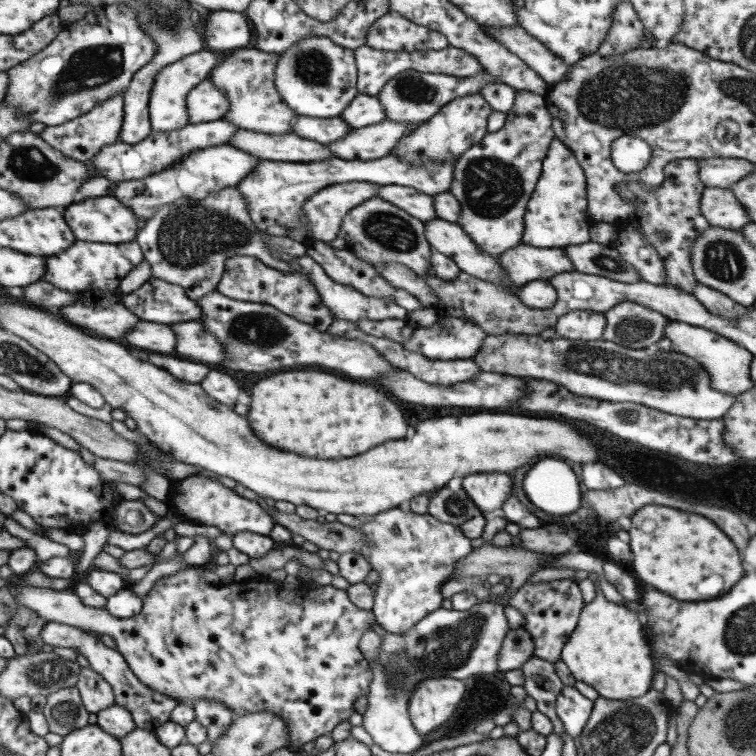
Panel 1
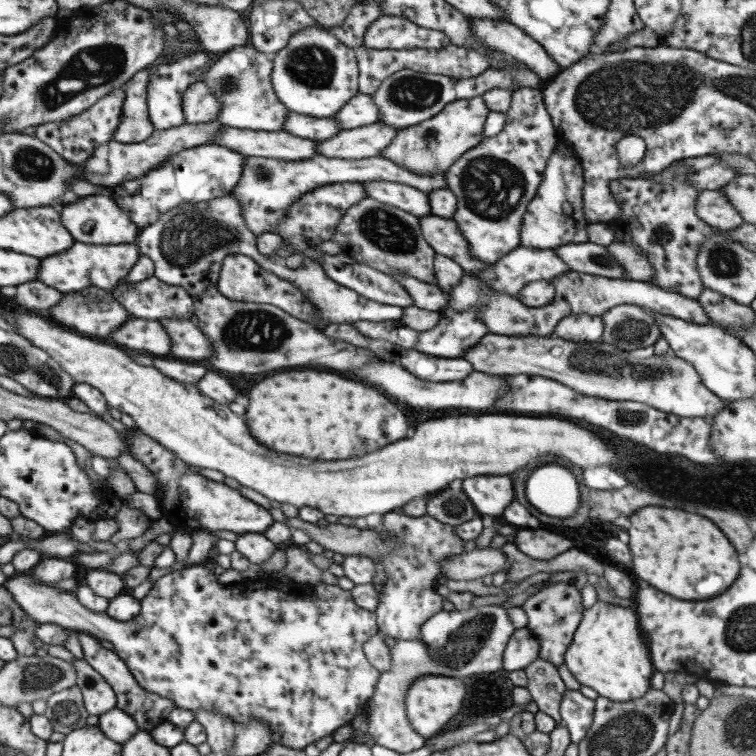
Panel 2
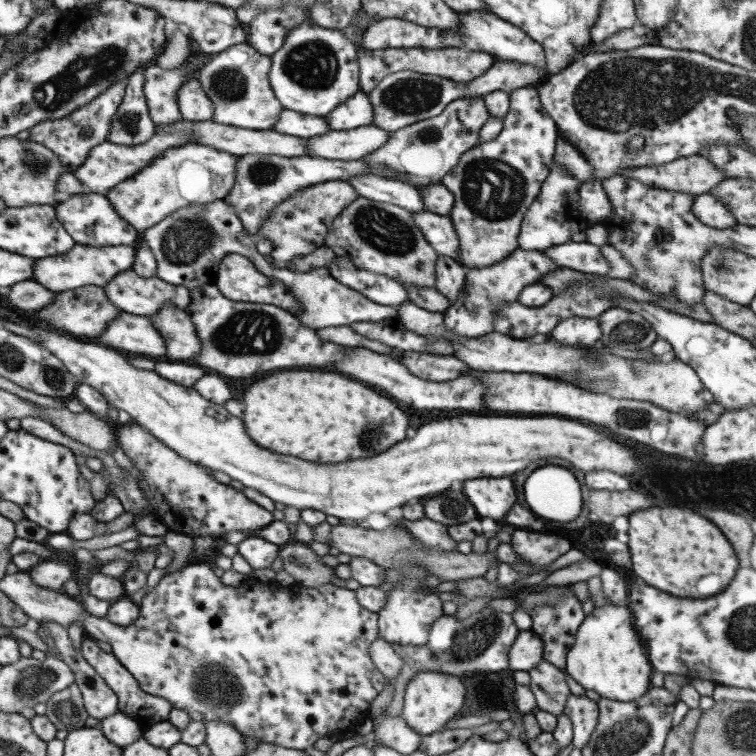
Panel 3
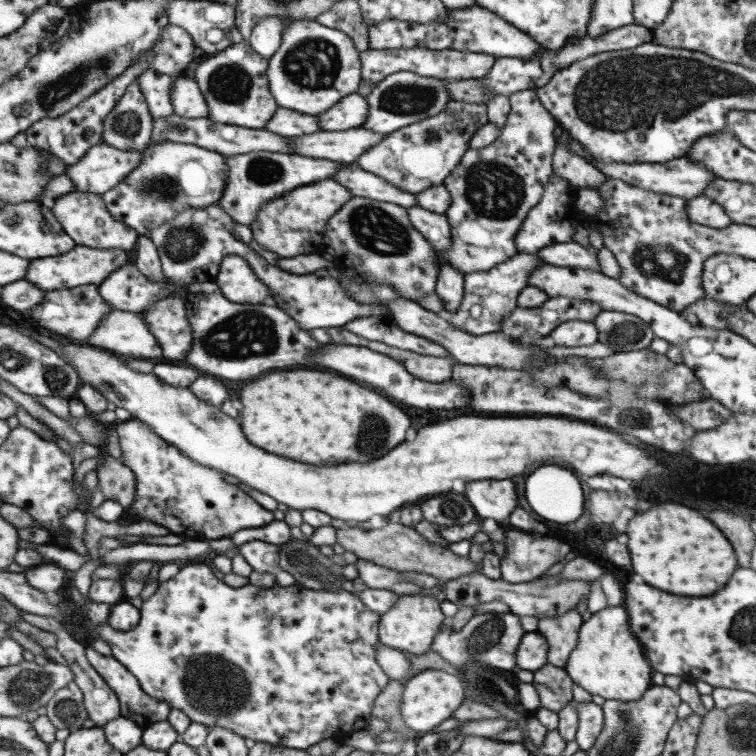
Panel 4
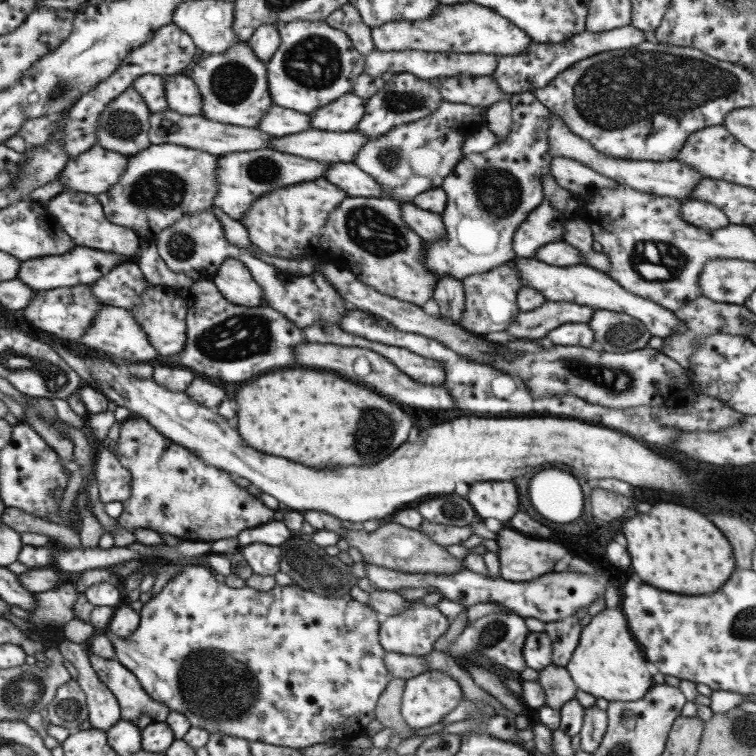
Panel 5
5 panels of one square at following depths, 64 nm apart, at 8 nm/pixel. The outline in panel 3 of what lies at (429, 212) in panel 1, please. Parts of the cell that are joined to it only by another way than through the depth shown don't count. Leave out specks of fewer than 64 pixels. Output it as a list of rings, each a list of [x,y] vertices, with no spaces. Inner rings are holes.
[[[358,174],[346,181],[357,190],[359,197],[402,207],[411,213],[425,210],[421,189],[408,183],[374,174]]]

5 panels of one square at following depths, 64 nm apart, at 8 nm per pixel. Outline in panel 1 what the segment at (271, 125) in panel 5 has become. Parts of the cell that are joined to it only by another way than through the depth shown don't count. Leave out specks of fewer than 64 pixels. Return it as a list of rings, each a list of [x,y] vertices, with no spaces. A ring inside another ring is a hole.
[[[299,115],[292,126],[294,134],[307,140],[316,140],[320,144],[333,144],[345,138],[351,132],[350,125],[342,117],[312,118]]]

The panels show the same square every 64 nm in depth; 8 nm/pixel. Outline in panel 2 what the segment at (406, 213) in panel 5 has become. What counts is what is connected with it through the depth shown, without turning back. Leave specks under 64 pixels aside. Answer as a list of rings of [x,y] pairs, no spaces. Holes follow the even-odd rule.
[[[428,214],[419,221],[422,234],[435,253],[454,259],[465,274],[478,276],[492,266],[470,255],[470,245],[454,219]]]

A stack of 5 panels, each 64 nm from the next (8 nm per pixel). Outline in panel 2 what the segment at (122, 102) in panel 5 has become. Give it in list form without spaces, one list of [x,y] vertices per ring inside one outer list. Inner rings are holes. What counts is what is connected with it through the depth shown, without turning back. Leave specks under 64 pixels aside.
[[[148,69],[140,70],[124,85],[125,97],[118,131],[114,141],[134,144],[146,141],[155,130],[149,118],[147,90],[150,80]]]

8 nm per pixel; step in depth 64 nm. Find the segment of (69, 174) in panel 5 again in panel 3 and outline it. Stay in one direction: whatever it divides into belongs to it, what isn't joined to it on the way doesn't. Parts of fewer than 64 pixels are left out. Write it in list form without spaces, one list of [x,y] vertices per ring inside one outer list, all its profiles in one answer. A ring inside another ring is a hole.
[[[156,132],[150,141],[140,146],[120,146],[112,142],[104,142],[90,150],[86,161],[72,168],[73,176],[86,186],[89,193],[107,194],[113,186],[126,180],[132,180],[139,171],[149,166],[158,156],[169,149],[195,143],[193,136],[182,132]]]

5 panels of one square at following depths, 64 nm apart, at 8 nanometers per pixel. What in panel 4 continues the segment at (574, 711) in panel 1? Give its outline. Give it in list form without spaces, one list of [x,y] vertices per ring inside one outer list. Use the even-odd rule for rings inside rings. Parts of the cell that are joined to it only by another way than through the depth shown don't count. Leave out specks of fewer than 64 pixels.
[[[572,700],[578,712],[578,731],[576,731],[575,740],[582,752],[588,751],[596,742],[596,737],[602,732],[604,727],[604,712],[602,707],[593,701],[579,703]]]

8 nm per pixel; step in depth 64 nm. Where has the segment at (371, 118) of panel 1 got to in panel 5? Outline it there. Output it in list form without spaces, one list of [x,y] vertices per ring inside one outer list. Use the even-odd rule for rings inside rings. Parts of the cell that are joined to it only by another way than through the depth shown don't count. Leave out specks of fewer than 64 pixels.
[[[352,93],[344,94],[337,101],[318,108],[310,114],[310,123],[316,130],[329,132],[350,132],[362,120],[365,100]]]

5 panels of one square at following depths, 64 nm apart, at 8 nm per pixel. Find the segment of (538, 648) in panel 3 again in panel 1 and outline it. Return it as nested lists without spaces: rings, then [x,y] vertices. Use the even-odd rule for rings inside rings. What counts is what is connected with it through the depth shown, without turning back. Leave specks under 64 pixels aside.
[[[521,627],[509,630],[498,652],[497,667],[502,672],[520,669],[526,660],[534,656],[534,646],[531,637]]]

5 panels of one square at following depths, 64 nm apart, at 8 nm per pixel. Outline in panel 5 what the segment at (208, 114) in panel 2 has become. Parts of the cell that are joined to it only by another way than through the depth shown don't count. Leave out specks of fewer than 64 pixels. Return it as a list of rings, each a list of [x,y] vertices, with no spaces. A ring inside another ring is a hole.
[[[184,74],[166,76],[168,108],[184,116],[202,115],[202,95],[192,77]]]

